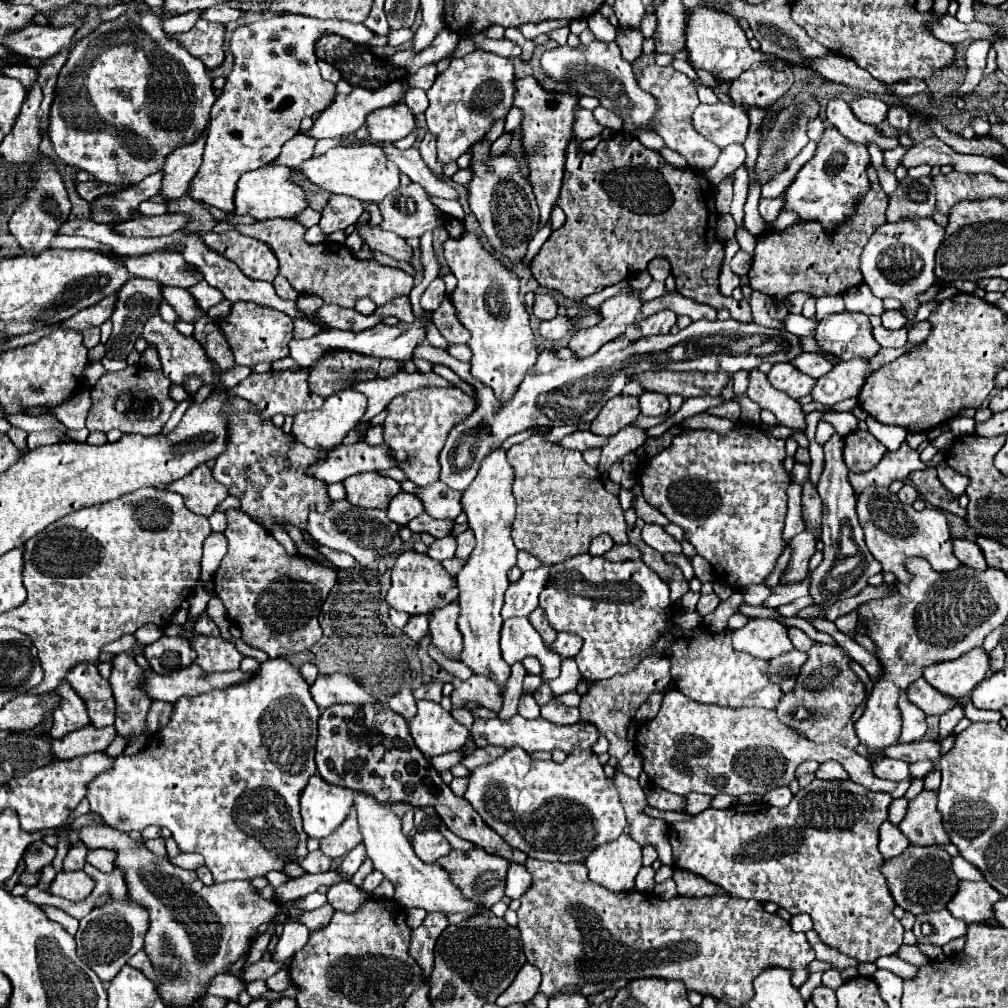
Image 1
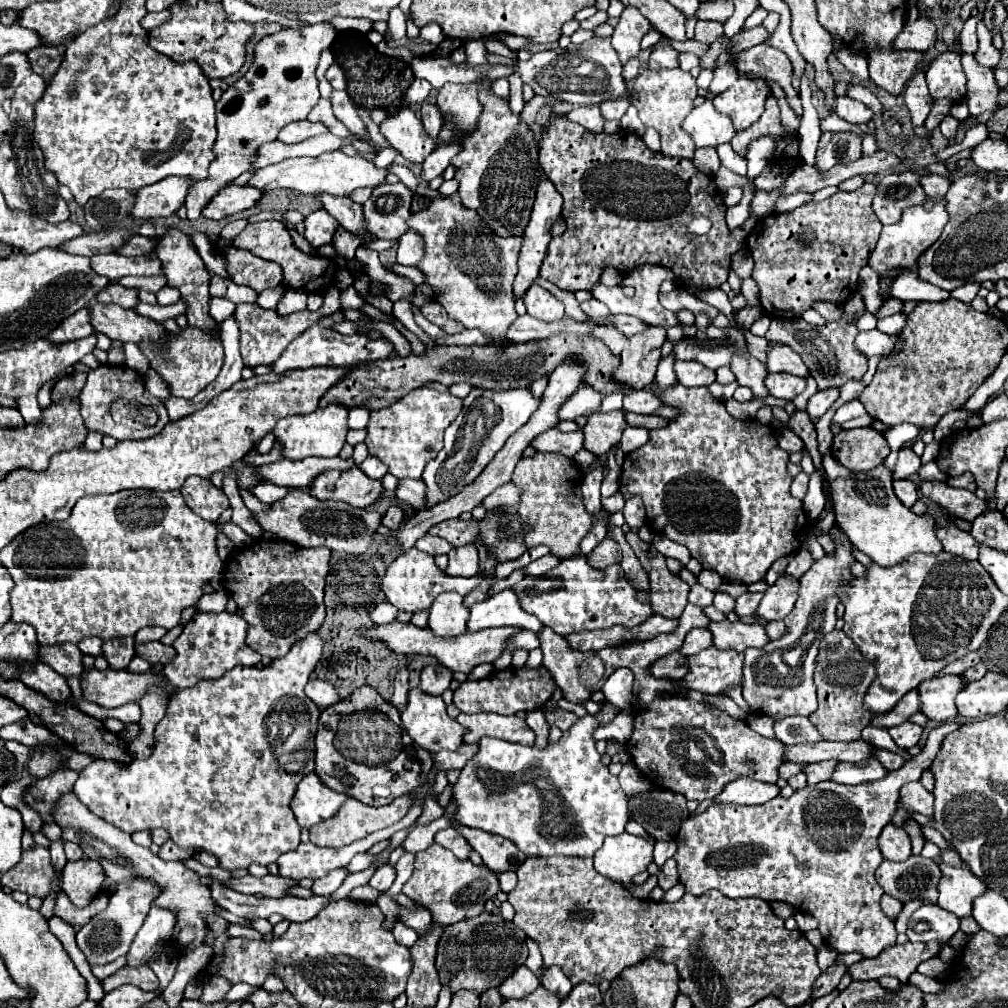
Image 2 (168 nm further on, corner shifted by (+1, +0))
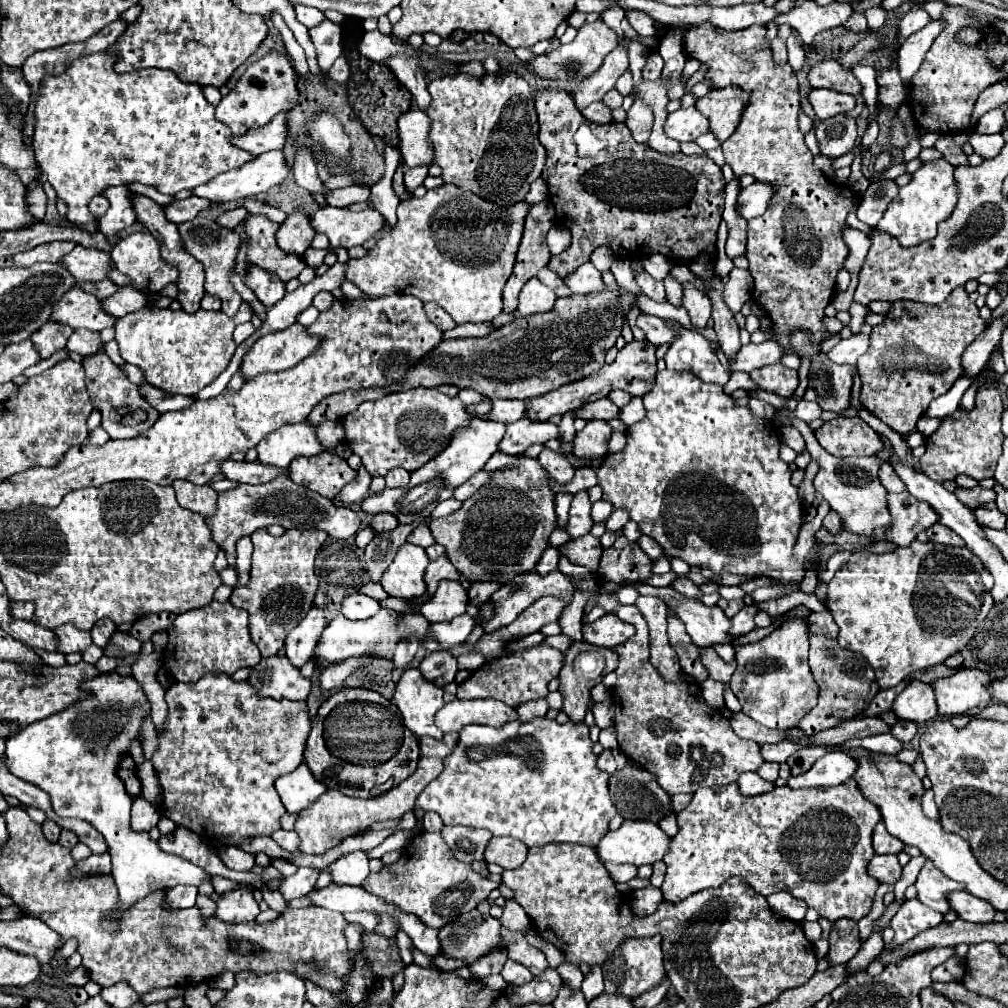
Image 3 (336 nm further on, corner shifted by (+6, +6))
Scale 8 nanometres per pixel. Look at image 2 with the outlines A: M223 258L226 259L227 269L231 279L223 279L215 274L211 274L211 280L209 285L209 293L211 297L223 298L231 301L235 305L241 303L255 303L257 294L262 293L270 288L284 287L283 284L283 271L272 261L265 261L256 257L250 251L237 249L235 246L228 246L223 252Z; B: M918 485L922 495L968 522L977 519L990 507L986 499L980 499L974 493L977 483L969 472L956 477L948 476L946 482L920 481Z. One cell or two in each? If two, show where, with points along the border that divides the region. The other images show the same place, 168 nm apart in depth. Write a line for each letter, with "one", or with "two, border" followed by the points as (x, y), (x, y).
A: two, border (230, 280), (249, 286), (257, 293)
B: two, border (944, 482), (959, 487), (973, 492)

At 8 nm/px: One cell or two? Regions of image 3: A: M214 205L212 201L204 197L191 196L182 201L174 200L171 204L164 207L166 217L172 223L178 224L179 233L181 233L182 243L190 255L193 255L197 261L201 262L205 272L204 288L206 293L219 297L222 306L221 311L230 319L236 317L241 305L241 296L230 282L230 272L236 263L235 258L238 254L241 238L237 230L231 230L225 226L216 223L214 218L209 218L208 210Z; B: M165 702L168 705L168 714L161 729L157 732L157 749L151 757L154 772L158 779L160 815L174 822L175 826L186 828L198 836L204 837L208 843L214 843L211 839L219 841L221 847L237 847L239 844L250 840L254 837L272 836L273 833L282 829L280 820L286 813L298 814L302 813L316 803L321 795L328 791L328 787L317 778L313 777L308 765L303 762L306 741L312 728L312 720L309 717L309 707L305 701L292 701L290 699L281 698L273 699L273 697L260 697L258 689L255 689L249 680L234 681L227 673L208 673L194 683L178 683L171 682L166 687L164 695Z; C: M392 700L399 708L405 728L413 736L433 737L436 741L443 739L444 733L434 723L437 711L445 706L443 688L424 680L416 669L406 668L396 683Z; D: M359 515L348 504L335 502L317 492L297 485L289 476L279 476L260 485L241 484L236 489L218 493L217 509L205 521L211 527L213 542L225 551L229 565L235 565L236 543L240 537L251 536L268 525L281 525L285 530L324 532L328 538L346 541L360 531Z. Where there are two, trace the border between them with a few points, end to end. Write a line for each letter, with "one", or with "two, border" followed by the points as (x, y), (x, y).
A: two, border (206, 213), (200, 212), (192, 219), (178, 224)
B: two, border (302, 762), (292, 771), (280, 776), (274, 782), (276, 792), (286, 812)
C: one
D: one

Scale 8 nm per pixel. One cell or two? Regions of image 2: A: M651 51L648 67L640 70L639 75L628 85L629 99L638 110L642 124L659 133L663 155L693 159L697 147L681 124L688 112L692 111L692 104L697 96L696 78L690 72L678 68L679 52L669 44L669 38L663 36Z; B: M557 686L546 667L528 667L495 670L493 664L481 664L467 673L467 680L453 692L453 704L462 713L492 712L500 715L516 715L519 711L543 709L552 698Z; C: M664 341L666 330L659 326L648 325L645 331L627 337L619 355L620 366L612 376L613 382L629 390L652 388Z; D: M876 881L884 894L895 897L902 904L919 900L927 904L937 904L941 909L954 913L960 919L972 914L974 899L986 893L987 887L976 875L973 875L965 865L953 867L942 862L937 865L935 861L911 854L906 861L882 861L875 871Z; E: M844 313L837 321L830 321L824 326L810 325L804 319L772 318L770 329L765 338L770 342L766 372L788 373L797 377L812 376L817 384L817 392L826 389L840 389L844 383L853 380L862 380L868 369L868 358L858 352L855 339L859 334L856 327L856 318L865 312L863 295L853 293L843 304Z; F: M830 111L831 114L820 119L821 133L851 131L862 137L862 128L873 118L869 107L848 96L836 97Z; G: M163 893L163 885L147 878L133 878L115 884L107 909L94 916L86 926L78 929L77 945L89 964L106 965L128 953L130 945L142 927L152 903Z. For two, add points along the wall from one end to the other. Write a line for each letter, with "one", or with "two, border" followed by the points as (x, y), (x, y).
A: two, border (648, 66), (654, 70), (677, 68)
B: two, border (494, 670), (483, 678), (467, 680)
C: one
D: two, border (939, 865), (940, 878), (936, 885), (937, 903)
E: two, border (771, 344), (781, 343), (789, 346), (799, 356), (810, 375)
F: two, border (832, 113), (847, 120), (862, 127)
G: one

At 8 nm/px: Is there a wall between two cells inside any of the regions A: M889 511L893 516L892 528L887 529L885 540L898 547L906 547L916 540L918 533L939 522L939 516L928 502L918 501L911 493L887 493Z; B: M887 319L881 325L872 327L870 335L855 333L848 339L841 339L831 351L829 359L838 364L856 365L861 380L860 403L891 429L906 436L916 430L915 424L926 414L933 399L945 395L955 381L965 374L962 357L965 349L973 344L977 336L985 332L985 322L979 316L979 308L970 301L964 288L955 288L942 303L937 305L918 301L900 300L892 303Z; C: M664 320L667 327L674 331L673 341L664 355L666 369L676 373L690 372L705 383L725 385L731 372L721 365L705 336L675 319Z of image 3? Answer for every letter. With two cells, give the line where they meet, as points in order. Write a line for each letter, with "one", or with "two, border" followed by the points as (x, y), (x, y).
A: one
B: two, border (870, 335), (868, 348), (856, 361), (856, 364)
C: one

